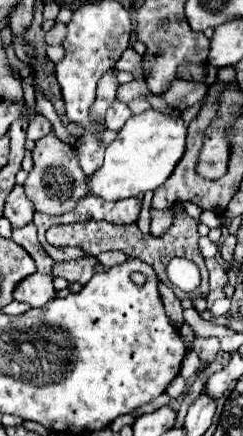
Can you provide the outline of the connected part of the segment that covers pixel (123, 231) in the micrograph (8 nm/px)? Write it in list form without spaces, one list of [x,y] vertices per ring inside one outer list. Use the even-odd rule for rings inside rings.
[[[181,213],[175,217],[175,223],[173,227],[163,235],[163,237],[143,237],[143,233],[139,231],[137,225],[111,225],[107,221],[87,221],[87,223],[73,223],[73,225],[55,225],[47,231],[45,235],[47,243],[53,245],[53,247],[79,247],[83,251],[87,251],[89,255],[99,255],[101,251],[123,251],[127,257],[137,257],[145,263],[149,263],[159,281],[163,281],[167,287],[171,287],[179,299],[183,297],[199,297],[199,295],[207,295],[209,293],[209,273],[207,273],[207,267],[205,267],[205,261],[197,249],[197,239],[199,239],[199,233],[197,233],[197,221],[191,219],[187,213]],[[173,257],[185,257],[185,259],[191,259],[199,269],[201,269],[201,287],[197,287],[197,291],[193,293],[183,293],[179,291],[177,287],[171,285],[171,281],[167,279],[167,265]]]

